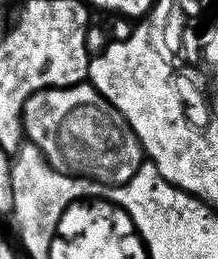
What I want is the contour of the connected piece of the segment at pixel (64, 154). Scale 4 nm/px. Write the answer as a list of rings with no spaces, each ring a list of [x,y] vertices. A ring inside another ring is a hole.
[[[89,81],[71,87],[46,87],[32,93],[22,106],[22,129],[25,138],[61,175],[72,175],[91,183],[104,183],[108,187],[120,187],[131,182],[144,166],[142,145],[136,133],[126,123],[125,117],[111,105]]]

